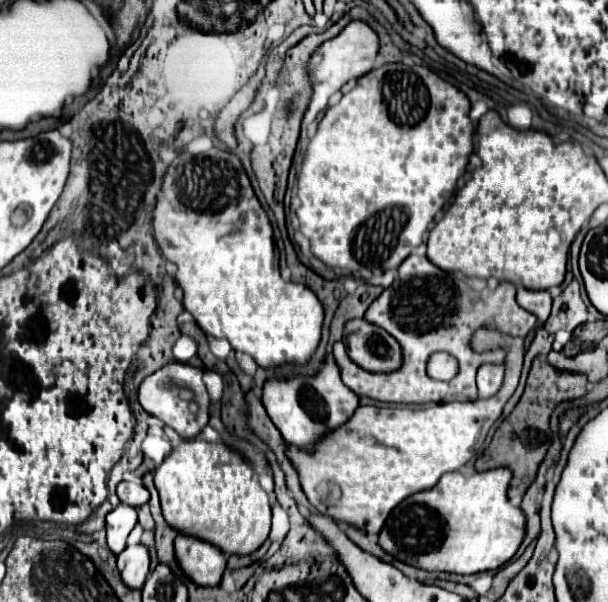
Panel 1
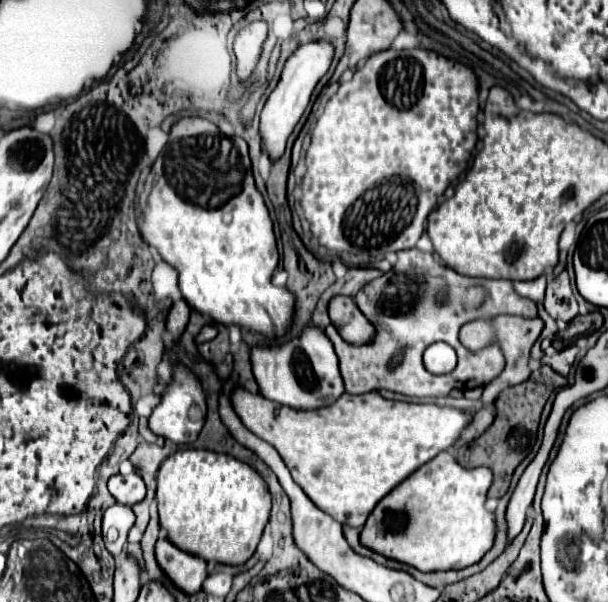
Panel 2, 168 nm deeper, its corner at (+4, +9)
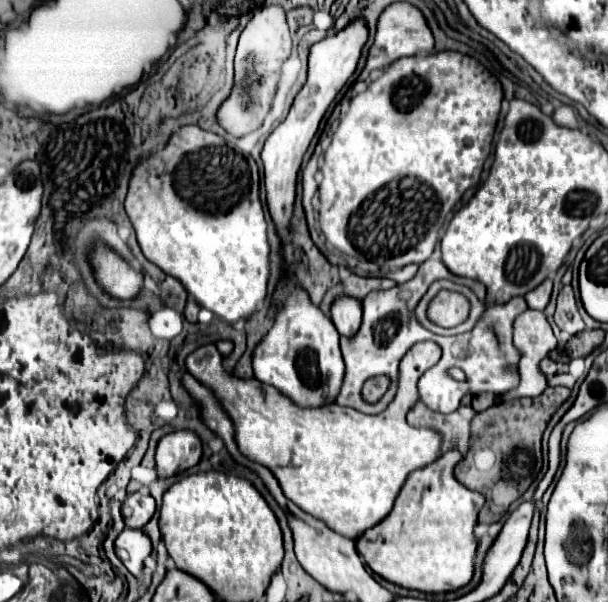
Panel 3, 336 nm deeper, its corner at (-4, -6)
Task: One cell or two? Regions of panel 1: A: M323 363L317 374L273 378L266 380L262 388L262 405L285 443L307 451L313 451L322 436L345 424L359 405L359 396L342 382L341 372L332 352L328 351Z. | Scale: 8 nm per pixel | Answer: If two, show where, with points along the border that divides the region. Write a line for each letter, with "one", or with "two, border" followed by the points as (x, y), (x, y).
A: one

